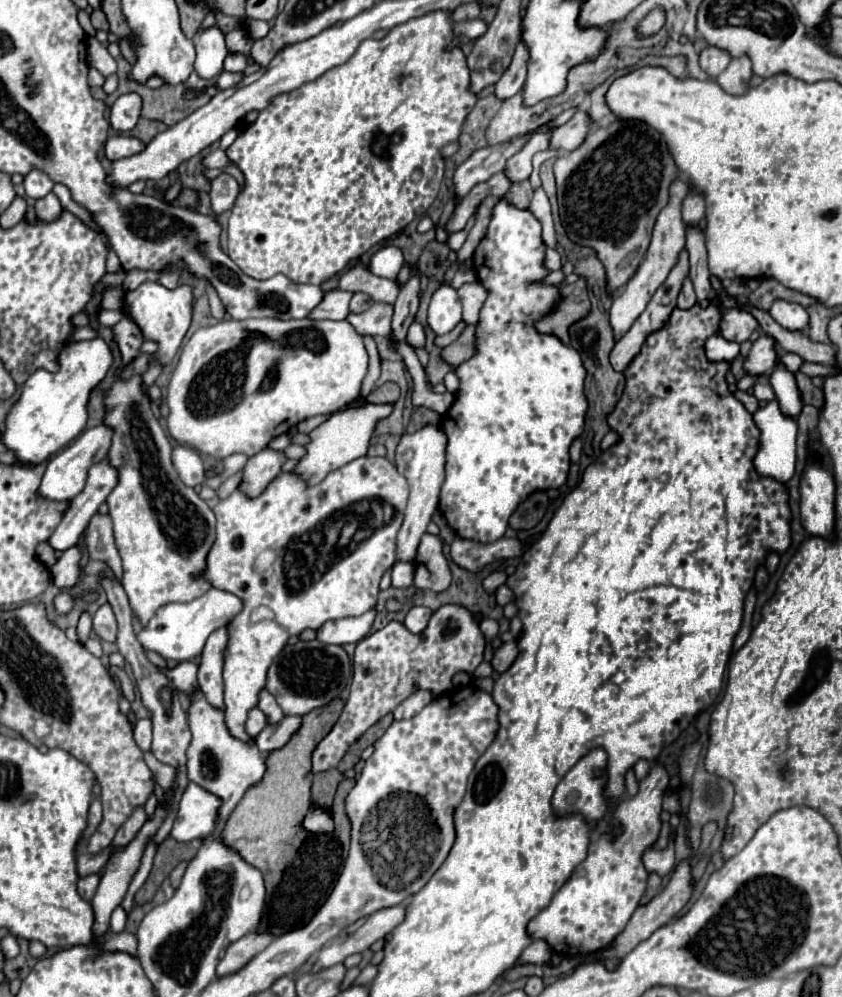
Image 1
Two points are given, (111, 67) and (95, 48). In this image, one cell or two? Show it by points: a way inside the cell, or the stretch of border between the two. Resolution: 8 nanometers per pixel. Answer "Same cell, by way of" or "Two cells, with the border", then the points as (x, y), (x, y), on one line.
Same cell, by way of (103, 57)

